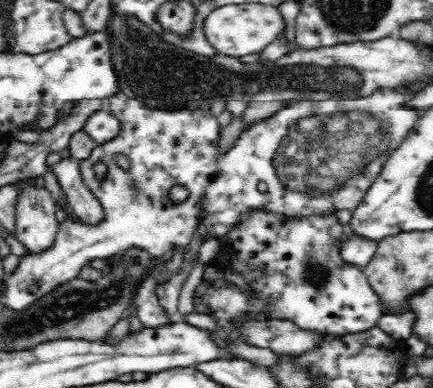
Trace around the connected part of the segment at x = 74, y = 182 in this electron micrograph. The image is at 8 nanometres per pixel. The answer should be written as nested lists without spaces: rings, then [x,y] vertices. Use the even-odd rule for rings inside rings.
[[[60,157],[49,165],[49,170],[58,187],[62,189],[73,215],[84,222],[97,222],[101,218],[102,208],[82,181],[78,162],[78,159]]]

